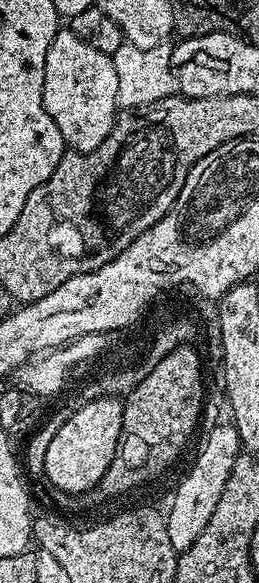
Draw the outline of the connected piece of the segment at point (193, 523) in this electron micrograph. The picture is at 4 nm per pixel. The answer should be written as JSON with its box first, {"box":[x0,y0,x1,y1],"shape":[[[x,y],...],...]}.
{"box":[165,424,243,550],"shape":[[[218,424],[202,440],[202,449],[194,460],[194,465],[186,472],[186,477],[178,484],[174,492],[174,501],[170,504],[170,512],[165,513],[168,539],[175,550],[185,550],[200,538],[204,526],[208,526],[208,518],[212,518],[212,510],[216,510],[216,502],[220,502],[220,493],[224,490],[224,482],[228,482],[228,474],[232,474],[232,466],[243,451],[242,437],[239,429],[230,424]]]}

